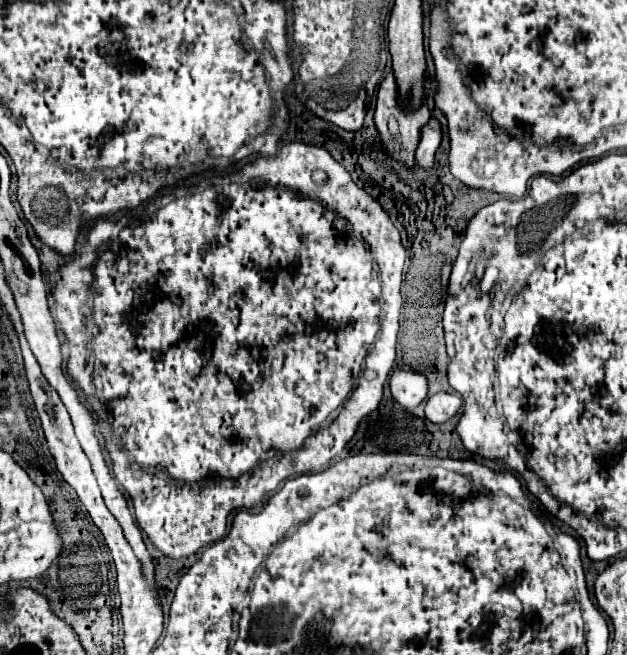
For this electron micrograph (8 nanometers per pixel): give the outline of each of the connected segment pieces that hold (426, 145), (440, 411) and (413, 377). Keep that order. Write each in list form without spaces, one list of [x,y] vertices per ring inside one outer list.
[[[431,117],[429,123],[425,123],[421,129],[421,139],[415,151],[415,159],[423,169],[431,169],[439,143],[441,143],[441,125],[435,117]]]
[[[435,393],[433,397],[427,399],[425,403],[425,417],[431,423],[443,423],[447,419],[451,419],[459,407],[461,407],[463,399],[459,395],[451,395],[451,393]]]
[[[395,371],[391,375],[391,395],[405,409],[417,407],[427,395],[427,379],[421,373],[413,371]]]

